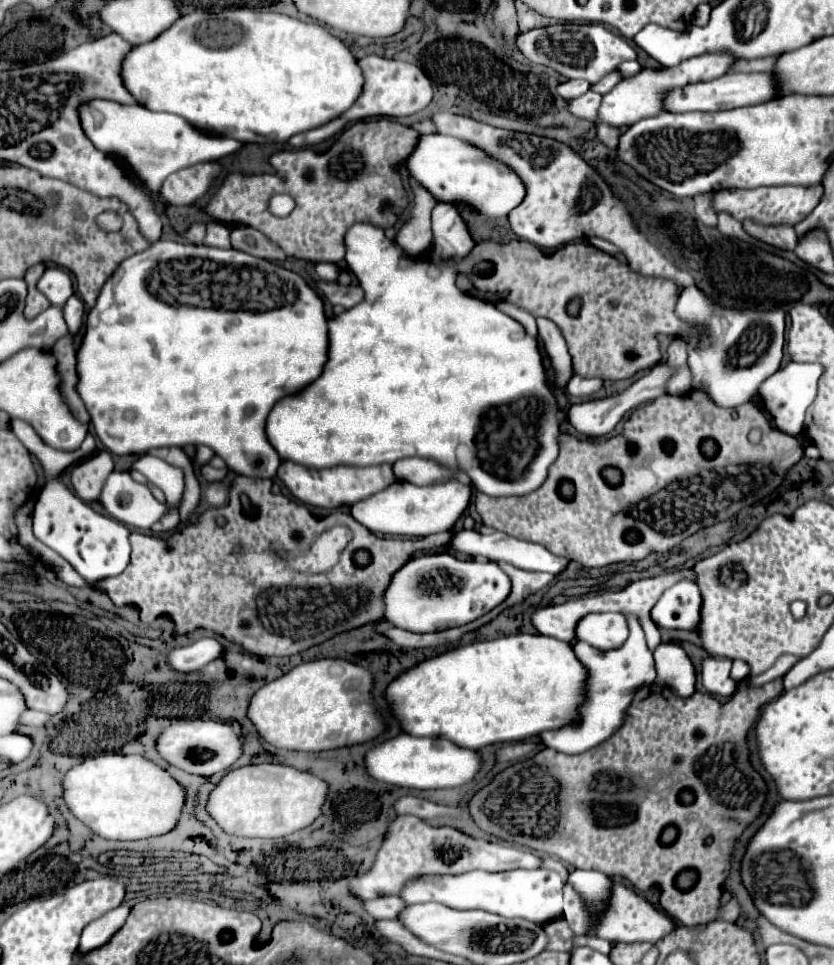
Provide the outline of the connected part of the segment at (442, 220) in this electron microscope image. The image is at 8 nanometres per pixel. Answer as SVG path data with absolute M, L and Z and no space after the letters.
M436 204L432 212L432 258L466 256L474 246L456 206Z

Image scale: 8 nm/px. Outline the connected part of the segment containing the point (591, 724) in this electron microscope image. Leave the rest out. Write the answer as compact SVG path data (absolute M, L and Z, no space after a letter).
M624 614L624 616L628 622L630 636L622 644L622 648L610 652L610 658L606 656L605 652L593 648L585 642L578 641L573 645L574 654L578 656L578 660L584 664L584 668L588 672L586 688L584 688L584 702L578 712L580 718L562 728L546 730L546 732L538 734L540 742L544 746L554 748L564 754L580 754L580 752L586 752L586 748L594 748L596 744L602 744L620 728L620 724L624 720L624 712L632 702L632 694L640 686L654 682L654 676L656 676L654 660L652 660L652 652L646 646L640 618L634 614Z

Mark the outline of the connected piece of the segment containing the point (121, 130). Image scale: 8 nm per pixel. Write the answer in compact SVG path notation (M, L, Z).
M88 100L78 108L80 124L92 144L106 154L120 154L134 168L152 196L160 192L166 176L198 162L214 162L238 152L244 144L234 138L206 136L176 114L150 112L138 104L118 104L112 100Z

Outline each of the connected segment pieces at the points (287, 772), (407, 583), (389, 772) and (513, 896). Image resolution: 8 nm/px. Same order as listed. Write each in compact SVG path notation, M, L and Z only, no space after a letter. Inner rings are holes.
M250 764L234 768L222 776L208 796L206 812L232 836L244 838L282 838L310 826L326 800L328 784L320 778L282 764ZM300 814L300 818L292 818Z
M448 552L424 554L408 560L394 574L394 580L390 580L386 594L382 596L384 620L408 632L438 632L480 618L510 594L508 576L490 562L488 580L484 568L482 562L458 560Z
M398 734L376 746L372 746L364 756L366 774L378 782L400 786L400 788L456 788L474 778L480 768L480 756L474 750L460 748L444 738L414 738L408 734Z
M548 868L534 870L510 870L510 872L466 872L460 876L416 876L408 880L400 892L406 904L440 902L456 910L482 908L506 918L526 918L530 922L548 922L562 916L562 888L564 880L558 872Z

